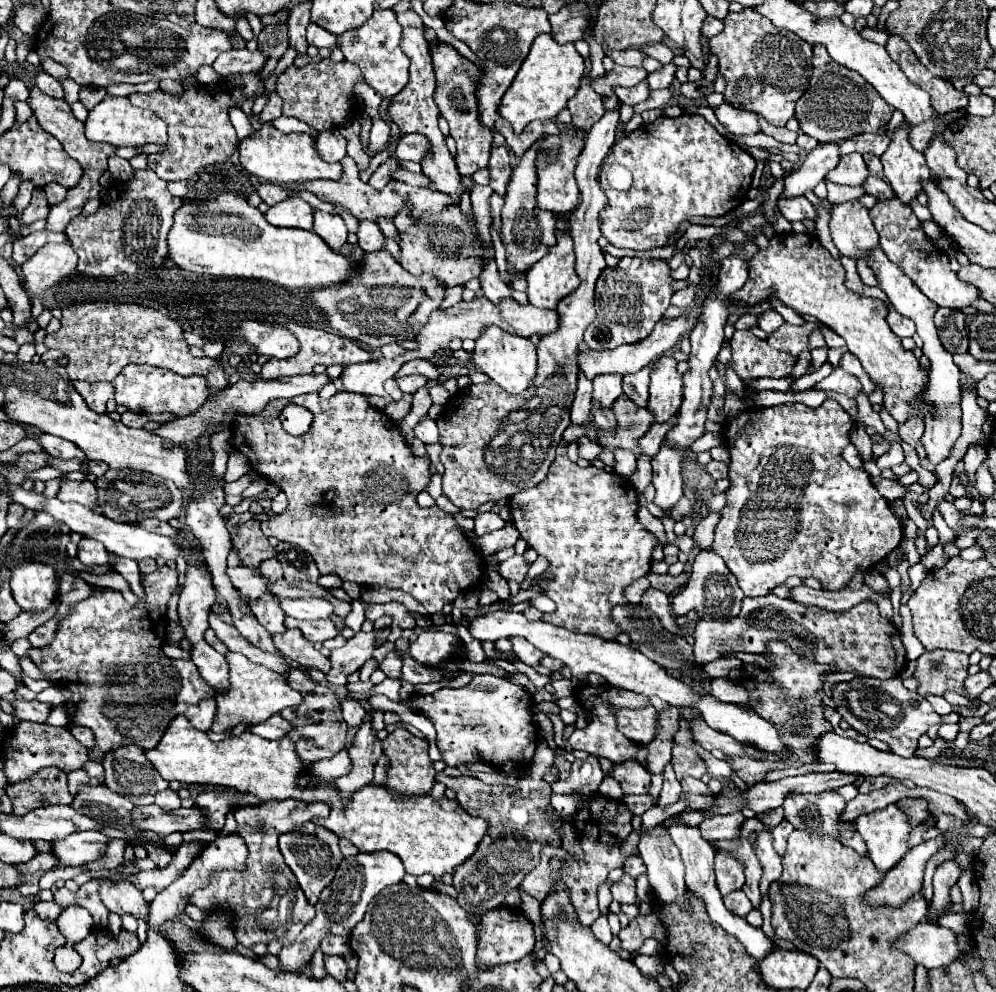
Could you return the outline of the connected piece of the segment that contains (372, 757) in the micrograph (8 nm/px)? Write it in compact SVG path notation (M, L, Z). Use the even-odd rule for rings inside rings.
M365 706L365 710L367 710L367 716L363 718L361 728L357 730L353 748L349 748L349 758L353 760L353 768L349 774L335 780L337 788L341 788L341 796L351 796L353 792L369 784L373 780L373 766L383 754L381 740L377 736L377 730L373 730L373 724L371 724L373 708Z

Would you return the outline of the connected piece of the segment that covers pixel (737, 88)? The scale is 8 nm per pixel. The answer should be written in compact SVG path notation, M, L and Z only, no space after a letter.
M743 8L737 14L725 16L725 28L717 36L709 38L709 50L719 58L719 74L725 78L725 92L723 98L727 104L739 110L761 114L769 124L785 126L795 116L795 102L803 96L805 88L809 86L812 75L813 46L801 40L797 34L789 30L779 30L771 24L769 18L761 16L753 8Z

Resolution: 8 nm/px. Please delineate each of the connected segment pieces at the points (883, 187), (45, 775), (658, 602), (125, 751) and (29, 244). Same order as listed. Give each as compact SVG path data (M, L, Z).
M869 176L869 180L863 186L865 186L867 194L873 194L879 200L889 200L889 198L895 196L893 188L887 182L883 182L881 178L875 178L875 176Z
M43 768L41 772L23 782L9 784L5 792L13 802L15 816L25 816L35 808L49 804L71 804L67 774L59 768Z
M649 588L643 598L641 598L641 604L649 610L651 614L659 616L662 626L665 626L667 630L673 630L679 634L679 628L675 626L675 618L671 616L671 602L670 597L661 592L661 590L655 590L655 588Z
M125 746L109 752L103 768L105 786L121 796L131 798L135 806L153 804L155 794L169 786L167 780L161 780L153 764L149 764L143 748L137 746Z
M47 230L33 232L33 234L29 234L29 236L21 238L21 240L15 240L15 244L13 244L13 256L11 258L13 258L13 262L17 266L23 266L43 244L47 244L47 242L61 242L65 238L67 238L65 234L47 232Z

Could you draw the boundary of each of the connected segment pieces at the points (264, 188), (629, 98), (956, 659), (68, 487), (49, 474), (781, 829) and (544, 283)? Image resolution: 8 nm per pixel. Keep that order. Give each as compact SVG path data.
M261 184L257 192L267 206L273 206L291 196L291 190L287 186L279 186L279 184Z
M641 82L641 84L633 86L633 88L615 86L615 88L613 88L613 92L615 92L615 94L617 94L617 98L621 100L621 104L635 106L635 104L639 104L639 102L647 100L647 96L649 96L649 86L647 86L647 82Z
M925 652L917 660L915 676L919 680L919 694L937 694L943 696L947 690L955 690L959 694L963 688L963 680L967 678L969 656L961 652Z
M63 478L57 498L61 502L77 502L77 504L83 504L93 510L93 500L97 498L97 490L95 490L95 484L89 480L73 482L69 478Z
M45 467L45 468L42 468L41 470L37 470L35 472L32 472L31 474L28 474L28 476L33 481L41 480L45 482L51 479L60 478L63 474L64 472L62 472L59 469L55 469L52 467Z
M783 820L779 826L773 828L773 848L775 848L775 852L777 852L779 856L785 854L787 838L789 838L791 832L793 832L793 826L791 826L787 820Z
M557 232L557 244L543 256L527 276L529 302L537 308L555 310L559 300L569 296L579 286L575 274L573 240L565 232Z

